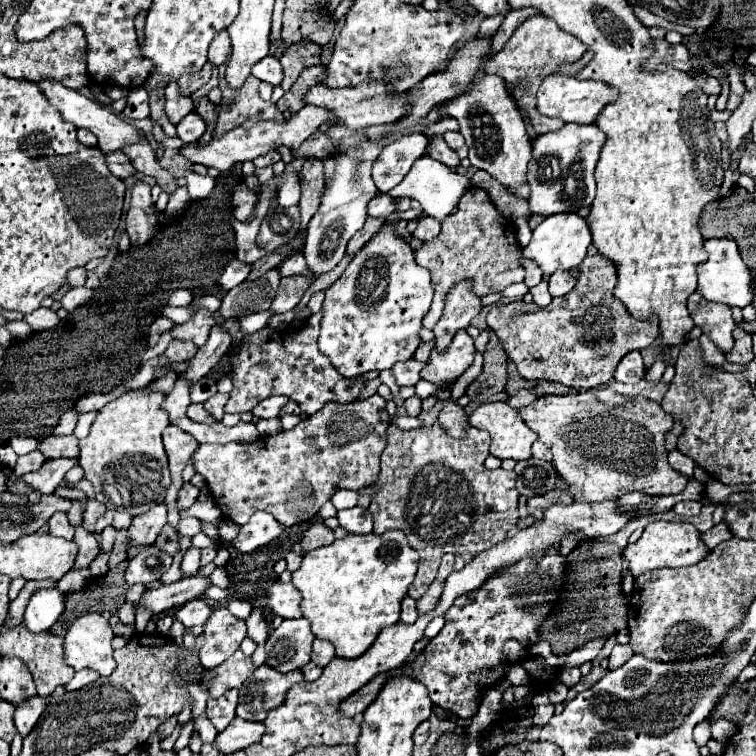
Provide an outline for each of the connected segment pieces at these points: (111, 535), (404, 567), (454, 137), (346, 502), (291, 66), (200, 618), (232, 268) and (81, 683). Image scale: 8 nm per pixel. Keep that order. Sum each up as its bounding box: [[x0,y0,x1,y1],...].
[[99,526,117,553],[291,531,417,659],[443,133,467,159],[331,491,357,509],[281,43,321,91],[173,599,213,627],[217,259,251,291],[67,669,99,691]]

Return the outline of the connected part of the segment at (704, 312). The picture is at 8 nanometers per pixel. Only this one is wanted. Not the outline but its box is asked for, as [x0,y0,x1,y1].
[687,293,735,353]

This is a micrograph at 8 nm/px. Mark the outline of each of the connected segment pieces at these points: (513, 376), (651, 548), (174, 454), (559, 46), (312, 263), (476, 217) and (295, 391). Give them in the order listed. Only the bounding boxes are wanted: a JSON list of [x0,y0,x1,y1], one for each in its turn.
[[505,361,531,395],[623,521,707,577],[163,425,199,531],[485,15,587,135],[303,135,381,275],[415,189,525,329],[225,313,363,415]]

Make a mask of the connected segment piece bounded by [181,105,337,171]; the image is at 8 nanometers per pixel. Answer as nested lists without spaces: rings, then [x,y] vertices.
[[[305,105],[301,111],[297,111],[295,115],[291,115],[287,121],[277,123],[277,121],[247,121],[235,129],[231,129],[227,135],[223,137],[215,137],[211,139],[205,147],[199,145],[189,145],[185,149],[181,149],[181,153],[187,157],[187,161],[191,163],[201,163],[205,167],[215,167],[219,171],[227,171],[231,169],[235,163],[243,163],[243,161],[253,161],[259,155],[265,155],[273,149],[277,149],[277,145],[285,145],[285,147],[299,147],[323,121],[333,121],[337,123],[335,117],[331,117],[331,111],[323,111],[321,107],[311,107]]]

